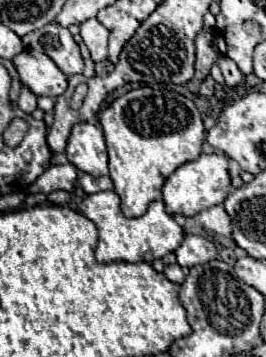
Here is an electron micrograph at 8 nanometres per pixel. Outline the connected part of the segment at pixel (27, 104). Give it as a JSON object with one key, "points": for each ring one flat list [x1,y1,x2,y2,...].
{"points":[[23,87,23,89,21,89,21,95,19,95,17,105,19,105,25,113,31,113,31,111,37,107,37,95,35,95,31,89]]}

